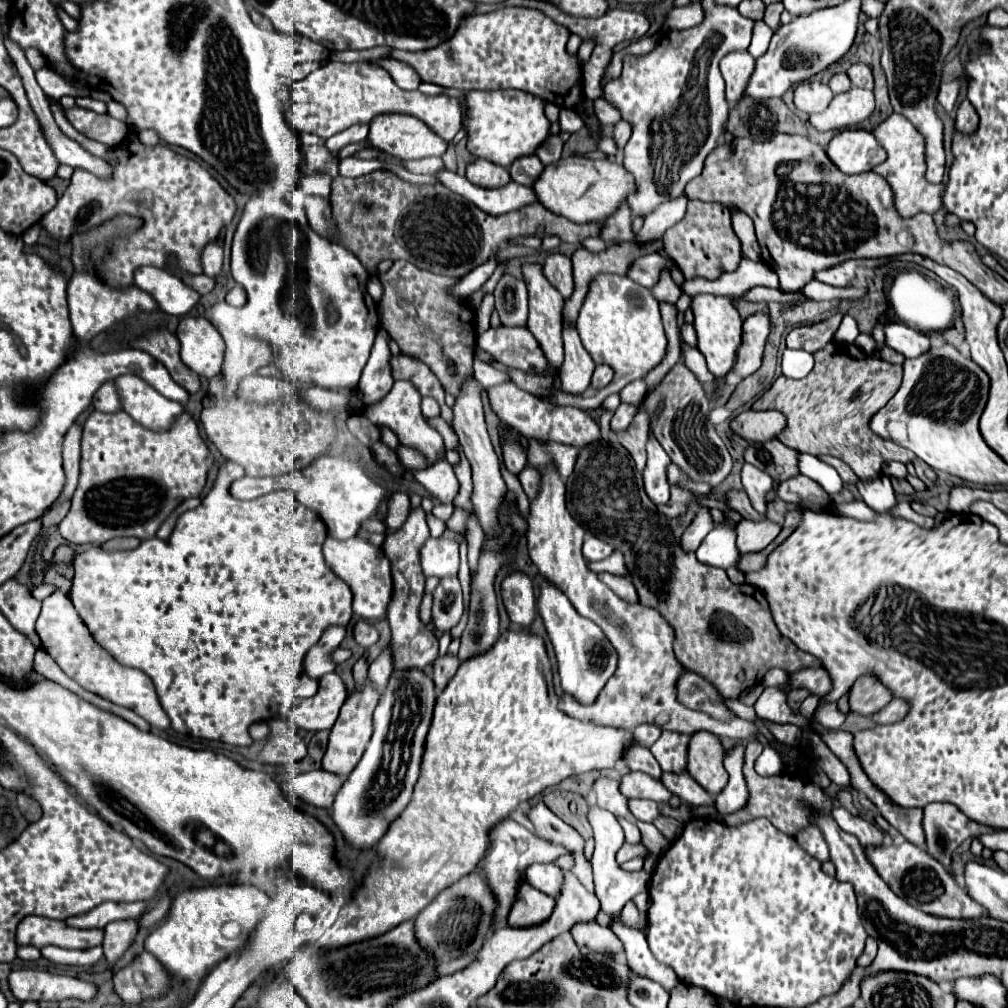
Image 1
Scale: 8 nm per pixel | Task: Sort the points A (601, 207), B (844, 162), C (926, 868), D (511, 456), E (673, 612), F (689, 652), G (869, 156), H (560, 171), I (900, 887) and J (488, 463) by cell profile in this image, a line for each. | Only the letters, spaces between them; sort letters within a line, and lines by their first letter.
A H
B G
C I
D
E F
J

